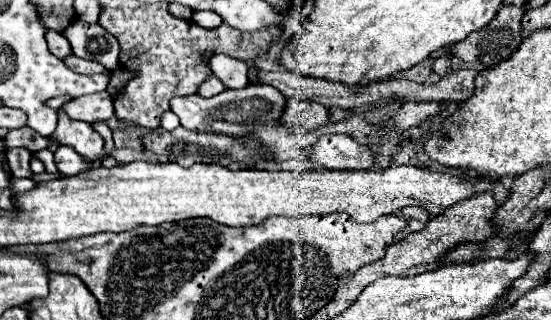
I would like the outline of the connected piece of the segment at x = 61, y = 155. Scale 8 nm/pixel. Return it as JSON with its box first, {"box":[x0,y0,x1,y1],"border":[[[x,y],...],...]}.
{"box":[54,145,88,175],"border":[[[60,145],[56,151],[54,151],[54,163],[58,167],[58,171],[62,175],[76,175],[80,171],[84,171],[88,165],[84,163],[84,159],[72,149],[72,147],[66,147],[66,145]]]}

